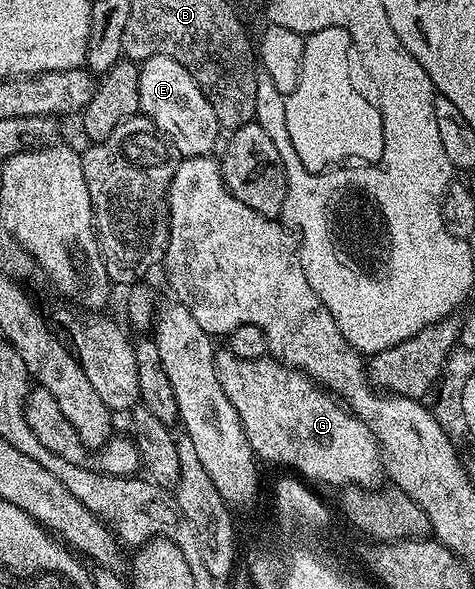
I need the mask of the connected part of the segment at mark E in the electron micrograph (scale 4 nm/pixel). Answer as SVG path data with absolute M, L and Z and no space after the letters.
M153 55L150 59L141 60L138 76L141 114L148 116L157 125L179 156L191 159L210 155L213 147L219 146L220 128L216 113L192 73L188 73L180 61L167 55Z

